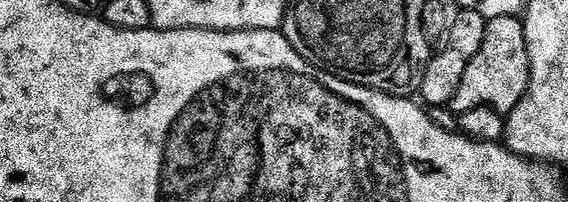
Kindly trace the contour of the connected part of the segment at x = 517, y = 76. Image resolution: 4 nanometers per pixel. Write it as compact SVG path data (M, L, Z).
M499 16L484 23L485 31L481 34L481 43L472 51L470 62L463 72L463 80L459 80L459 92L449 101L448 109L454 110L457 116L483 108L496 110L502 116L508 116L519 100L529 91L529 57L527 56L527 36L525 23L520 17Z

